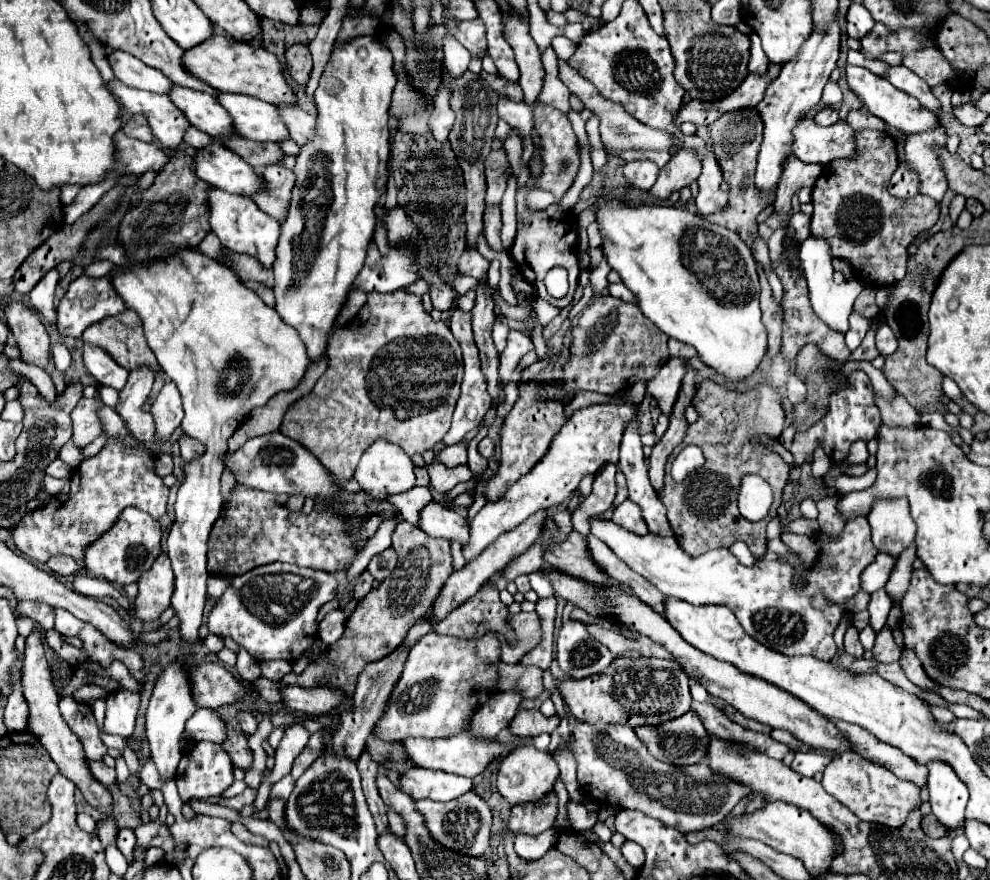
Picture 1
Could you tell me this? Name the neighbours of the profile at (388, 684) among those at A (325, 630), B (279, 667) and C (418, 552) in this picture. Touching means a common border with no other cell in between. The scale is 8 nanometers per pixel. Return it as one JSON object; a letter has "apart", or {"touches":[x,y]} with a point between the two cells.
{"A":"apart","B":"apart","C":{"touches":[385,656]}}

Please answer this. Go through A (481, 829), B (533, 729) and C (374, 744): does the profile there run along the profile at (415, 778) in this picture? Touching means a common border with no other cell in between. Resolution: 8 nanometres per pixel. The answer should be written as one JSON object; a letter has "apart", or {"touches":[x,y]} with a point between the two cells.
{"A":{"touches":[443,801]},"B":"apart","C":{"touches":[407,769]}}

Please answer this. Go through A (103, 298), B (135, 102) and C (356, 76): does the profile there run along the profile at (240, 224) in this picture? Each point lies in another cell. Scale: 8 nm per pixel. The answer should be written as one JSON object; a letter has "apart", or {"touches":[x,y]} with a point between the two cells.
{"A":"apart","B":"apart","C":{"touches":[276,246]}}

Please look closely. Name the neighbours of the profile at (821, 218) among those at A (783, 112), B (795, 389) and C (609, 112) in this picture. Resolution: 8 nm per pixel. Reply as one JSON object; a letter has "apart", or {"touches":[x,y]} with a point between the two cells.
{"A":"apart","B":"apart","C":"apart"}

